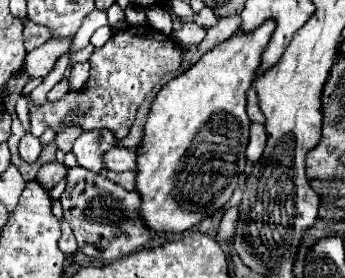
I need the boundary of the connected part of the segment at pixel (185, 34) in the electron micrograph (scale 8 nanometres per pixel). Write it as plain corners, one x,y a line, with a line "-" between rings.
185,22
183,28
173,34
173,38
177,44
181,44
181,48
185,48
189,44
201,42
205,38
205,34
207,34
207,30
203,26
197,26
195,22

